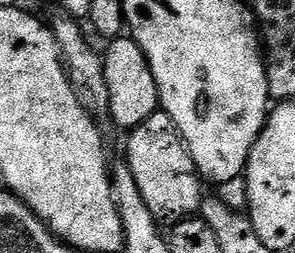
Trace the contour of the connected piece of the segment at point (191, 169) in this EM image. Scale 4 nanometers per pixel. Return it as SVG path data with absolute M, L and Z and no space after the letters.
M157 109L142 125L131 128L129 135L132 136L128 139L126 165L138 181L138 189L142 189L146 205L150 205L150 213L154 213L158 221L179 221L195 216L206 198L205 184L174 121L163 109Z

